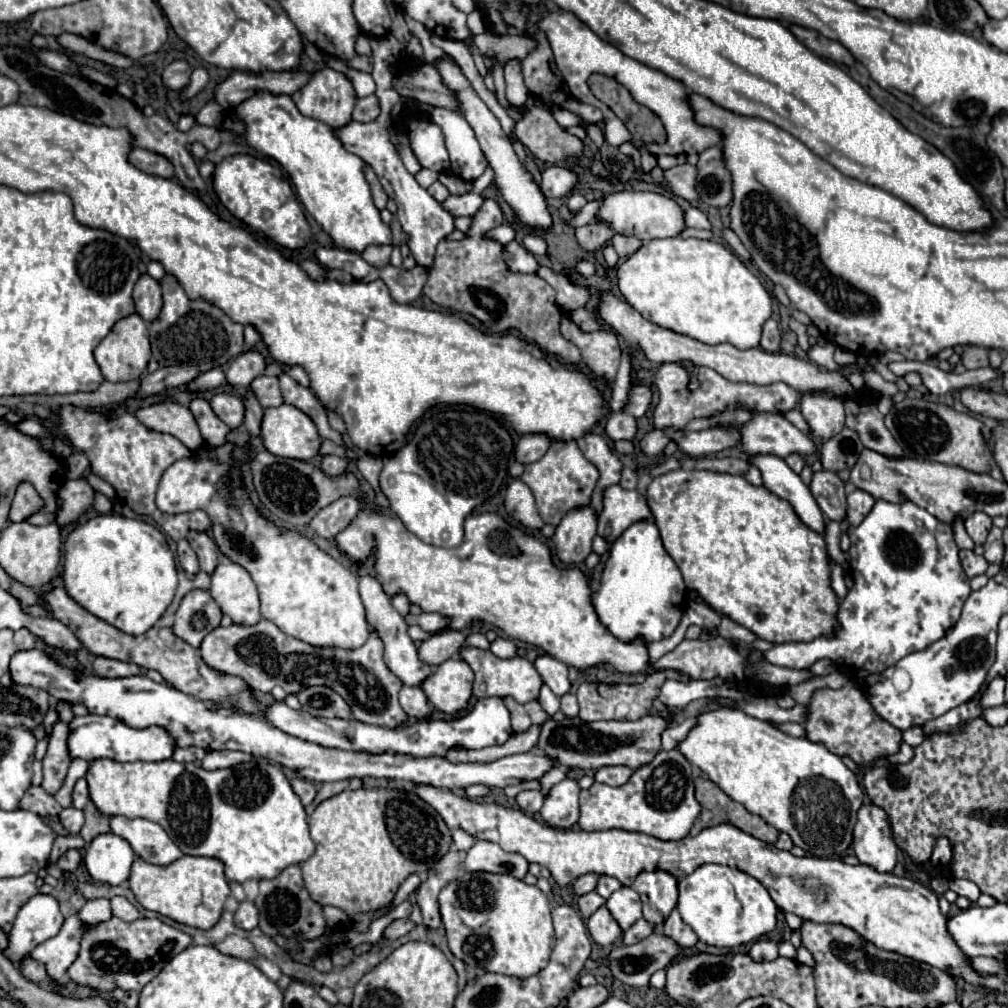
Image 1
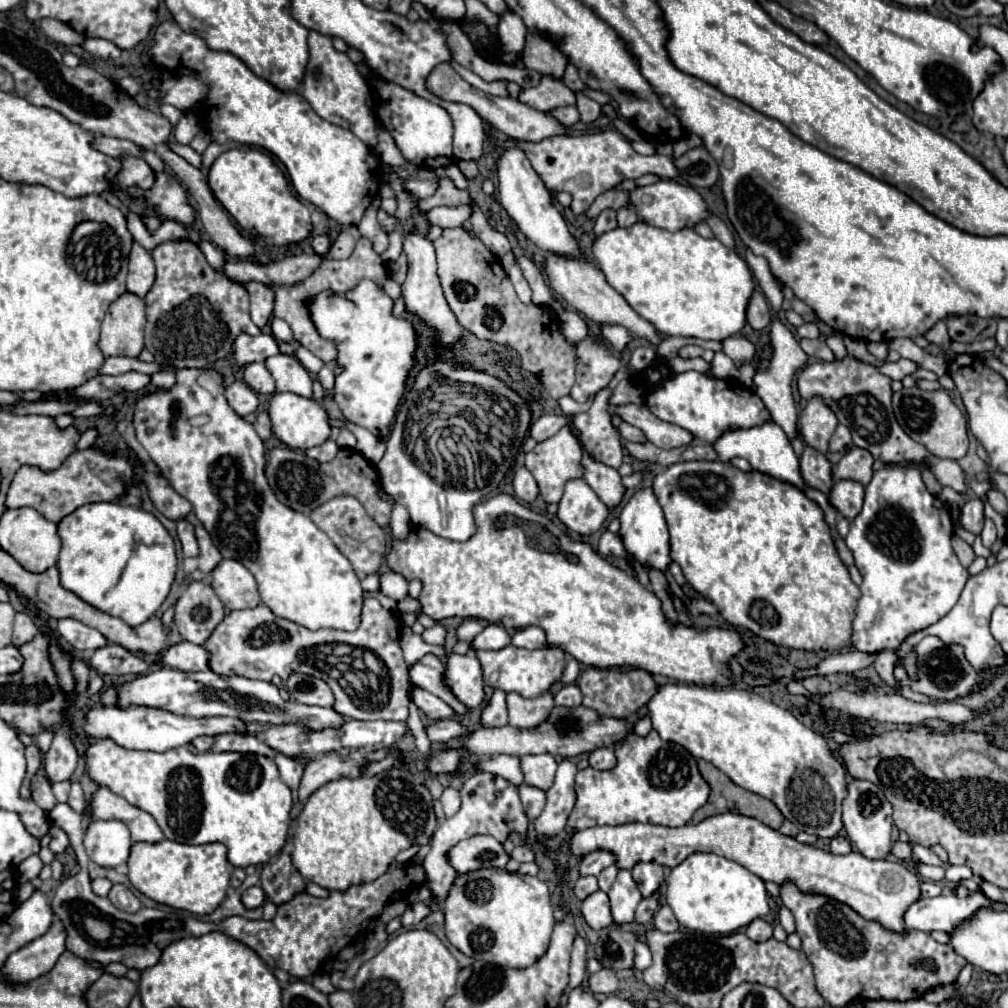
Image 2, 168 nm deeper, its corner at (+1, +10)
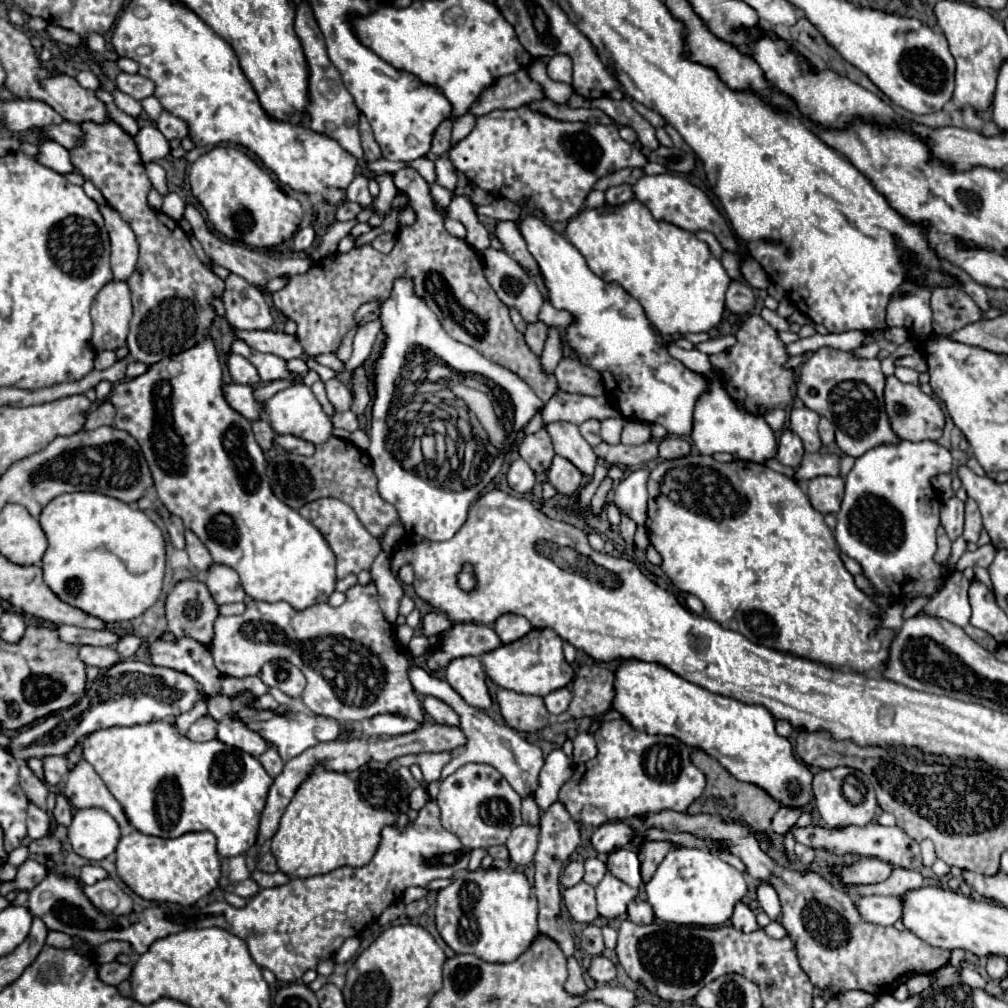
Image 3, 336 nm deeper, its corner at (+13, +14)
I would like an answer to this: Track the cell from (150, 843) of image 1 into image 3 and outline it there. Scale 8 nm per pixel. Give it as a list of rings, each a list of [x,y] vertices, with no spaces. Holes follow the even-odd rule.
[[[80,760],[76,768],[68,772],[64,796],[76,808],[102,808],[118,822],[120,828],[130,826],[122,804],[110,794],[106,784],[86,760]]]

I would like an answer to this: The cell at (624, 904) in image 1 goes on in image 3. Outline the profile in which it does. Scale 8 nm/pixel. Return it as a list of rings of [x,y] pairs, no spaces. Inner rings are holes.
[[[606,872],[602,882],[596,886],[596,900],[598,900],[598,912],[604,918],[620,918],[626,914],[628,902],[636,898],[638,890],[626,886],[622,880],[618,880],[612,872]]]

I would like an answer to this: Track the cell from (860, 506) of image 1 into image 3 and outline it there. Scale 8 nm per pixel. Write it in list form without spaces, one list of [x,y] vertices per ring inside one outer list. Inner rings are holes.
[[[818,476],[808,482],[808,496],[812,506],[822,514],[836,514],[844,496],[844,478]]]

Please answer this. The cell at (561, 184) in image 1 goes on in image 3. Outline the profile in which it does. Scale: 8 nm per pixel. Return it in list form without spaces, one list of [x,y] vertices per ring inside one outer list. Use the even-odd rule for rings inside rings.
[[[528,106],[518,110],[494,110],[480,116],[468,138],[450,150],[450,160],[472,186],[480,186],[488,194],[504,196],[514,202],[526,196],[528,204],[538,208],[548,222],[566,222],[574,218],[584,208],[588,192],[602,176],[622,168],[644,168],[648,164],[648,158],[634,144],[628,144],[618,136],[616,124],[562,124],[558,120],[546,120],[546,116],[538,116],[538,112],[530,112]]]

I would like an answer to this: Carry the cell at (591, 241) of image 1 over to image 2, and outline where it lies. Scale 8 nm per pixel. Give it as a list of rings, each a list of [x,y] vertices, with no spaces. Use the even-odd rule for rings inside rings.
[[[618,188],[606,190],[606,192],[602,192],[602,194],[594,200],[594,204],[592,204],[590,210],[586,212],[586,216],[588,216],[588,218],[596,218],[596,216],[598,216],[602,210],[606,210],[606,208],[618,210],[620,206],[624,206],[624,204],[628,202],[628,196],[630,196],[628,190],[618,190]]]

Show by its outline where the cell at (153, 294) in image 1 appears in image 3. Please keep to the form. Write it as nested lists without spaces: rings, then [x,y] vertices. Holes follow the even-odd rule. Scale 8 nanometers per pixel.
[[[100,206],[100,212],[106,220],[106,228],[110,234],[110,244],[112,244],[110,262],[112,262],[114,280],[128,280],[136,270],[136,262],[138,262],[136,236],[114,208]]]

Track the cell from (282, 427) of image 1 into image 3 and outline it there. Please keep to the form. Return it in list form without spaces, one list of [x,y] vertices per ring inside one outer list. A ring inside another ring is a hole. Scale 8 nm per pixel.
[[[294,384],[294,386],[288,386],[288,388],[276,392],[272,398],[268,398],[264,402],[264,412],[268,416],[268,422],[270,422],[272,430],[278,436],[288,434],[288,436],[298,436],[302,440],[308,440],[312,444],[322,444],[332,434],[330,418],[324,414],[324,410],[318,404],[318,400],[314,398],[312,390],[308,386],[304,386],[304,384]]]

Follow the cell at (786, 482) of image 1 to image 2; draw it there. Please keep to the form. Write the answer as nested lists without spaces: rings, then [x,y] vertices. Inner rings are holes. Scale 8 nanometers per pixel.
[[[768,420],[766,424],[754,426],[754,428],[726,430],[712,446],[718,452],[718,460],[722,460],[722,462],[730,462],[736,456],[746,458],[752,464],[754,470],[764,472],[764,474],[768,474],[772,478],[778,478],[782,482],[788,482],[788,484],[804,490],[804,480],[802,480],[800,468],[798,468],[798,456],[792,450],[792,444],[790,444],[788,436],[784,434],[784,430],[772,420]]]

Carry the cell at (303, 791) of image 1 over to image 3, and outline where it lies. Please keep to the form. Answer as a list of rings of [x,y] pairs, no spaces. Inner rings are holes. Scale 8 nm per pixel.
[[[268,748],[268,750],[266,750],[258,760],[262,762],[264,770],[266,770],[272,778],[276,778],[276,776],[280,776],[280,774],[282,774],[284,762],[282,762],[282,758],[278,756],[278,752],[276,752],[274,748]]]

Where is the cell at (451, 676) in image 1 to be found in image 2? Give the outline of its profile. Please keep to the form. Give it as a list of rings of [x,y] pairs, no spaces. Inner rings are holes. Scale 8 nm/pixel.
[[[450,654],[446,662],[446,680],[452,692],[470,708],[476,708],[484,702],[484,678],[476,654]]]

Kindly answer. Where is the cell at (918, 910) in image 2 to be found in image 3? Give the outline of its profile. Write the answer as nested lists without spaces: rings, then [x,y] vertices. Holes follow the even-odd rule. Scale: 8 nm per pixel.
[[[864,896],[858,900],[862,918],[880,926],[892,926],[902,920],[902,908],[904,904],[898,896]]]

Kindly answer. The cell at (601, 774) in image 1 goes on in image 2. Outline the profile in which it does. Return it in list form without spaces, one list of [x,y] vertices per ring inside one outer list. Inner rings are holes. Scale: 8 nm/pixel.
[[[598,748],[588,756],[588,760],[590,760],[590,766],[596,770],[610,770],[616,766],[616,756],[612,748]]]

